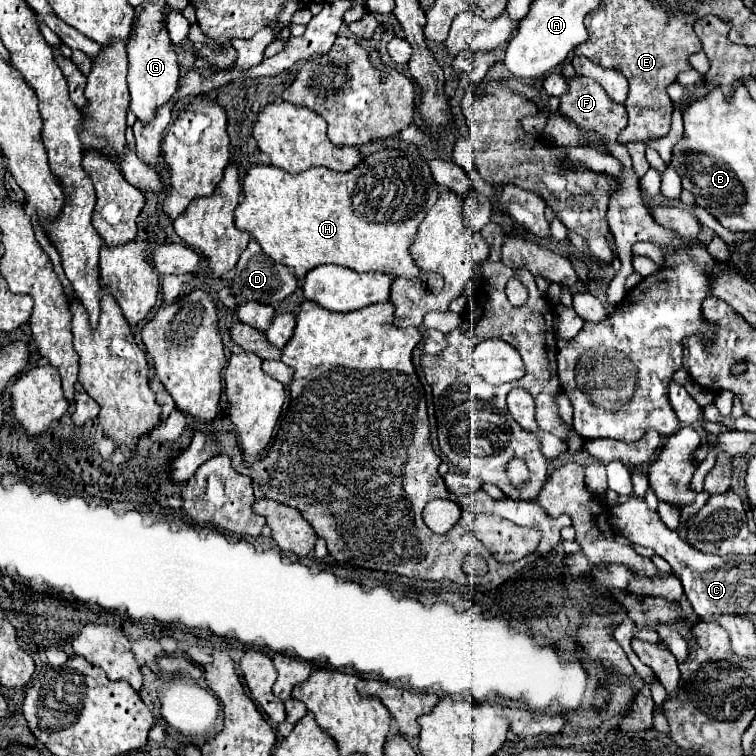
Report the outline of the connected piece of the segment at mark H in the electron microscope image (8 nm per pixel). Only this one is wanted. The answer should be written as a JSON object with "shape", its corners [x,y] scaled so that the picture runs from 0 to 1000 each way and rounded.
{"shape":[[[538,196],[496,201],[464,228],[409,222],[398,230],[382,230],[374,222],[345,217],[332,220],[321,235],[321,265],[311,275],[311,299],[332,310],[356,341],[380,352],[396,368],[417,352],[446,349],[472,360],[507,360],[517,368],[554,368],[570,386],[581,386],[586,376],[583,365],[557,360],[541,339],[541,323],[546,323],[552,296],[557,296],[562,278],[570,275],[578,262],[578,243],[565,214]]]}

